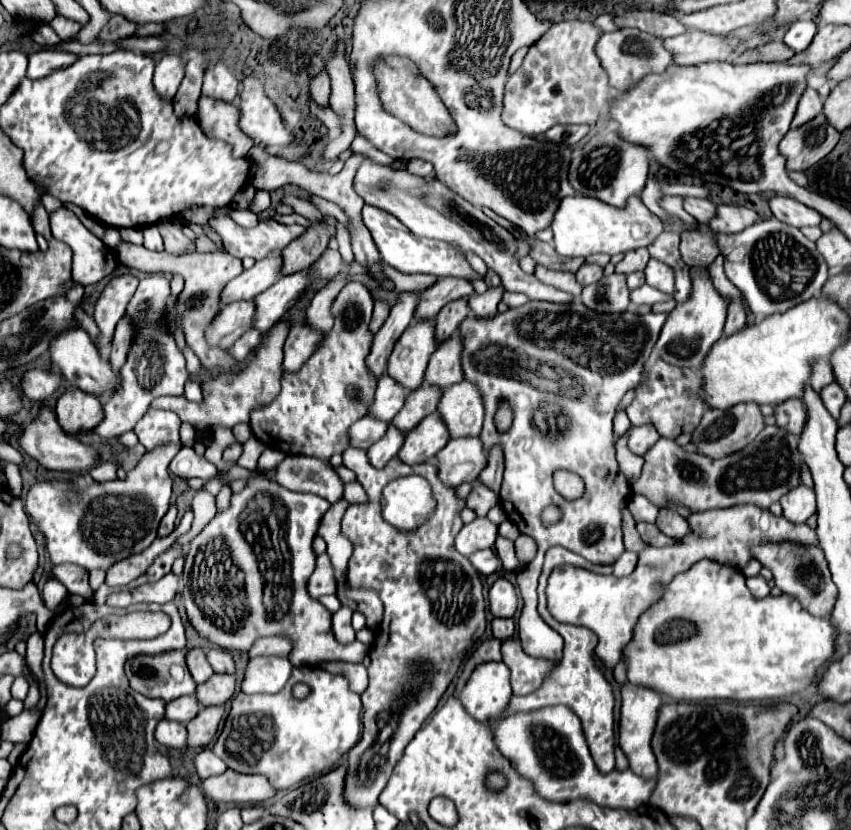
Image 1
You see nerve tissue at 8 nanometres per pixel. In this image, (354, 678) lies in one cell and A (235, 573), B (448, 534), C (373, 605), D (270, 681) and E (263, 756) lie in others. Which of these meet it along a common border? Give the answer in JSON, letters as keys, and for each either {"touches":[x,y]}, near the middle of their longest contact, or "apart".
{"A":{"touches":[339,660]},"B":{"touches":[367,681]},"C":"apart","D":"apart","E":{"touches":[342,676]}}

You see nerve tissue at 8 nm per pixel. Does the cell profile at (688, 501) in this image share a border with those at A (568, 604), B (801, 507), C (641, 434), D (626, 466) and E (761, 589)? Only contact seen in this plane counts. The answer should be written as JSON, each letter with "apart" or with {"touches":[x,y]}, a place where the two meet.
{"A":{"touches":[731,506]},"B":{"touches":[788,491]},"C":{"touches":[651,446]},"D":{"touches":[641,470]},"E":"apart"}

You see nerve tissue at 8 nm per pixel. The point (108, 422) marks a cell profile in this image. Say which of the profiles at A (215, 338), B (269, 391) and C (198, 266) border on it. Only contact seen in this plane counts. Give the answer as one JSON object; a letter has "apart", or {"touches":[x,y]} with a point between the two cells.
{"A":"apart","B":{"touches":[165,395]},"C":{"touches":[165,319]}}

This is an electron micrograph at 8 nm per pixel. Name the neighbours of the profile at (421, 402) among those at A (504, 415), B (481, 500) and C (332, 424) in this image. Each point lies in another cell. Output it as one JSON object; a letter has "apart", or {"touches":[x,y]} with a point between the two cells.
{"A":"apart","B":"apart","C":"apart"}

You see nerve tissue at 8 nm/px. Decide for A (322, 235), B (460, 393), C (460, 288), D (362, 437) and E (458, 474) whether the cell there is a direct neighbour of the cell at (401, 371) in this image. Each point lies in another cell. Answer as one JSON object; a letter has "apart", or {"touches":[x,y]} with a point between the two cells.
{"A":"apart","B":"apart","C":{"touches":[423,318]},"D":"apart","E":"apart"}

